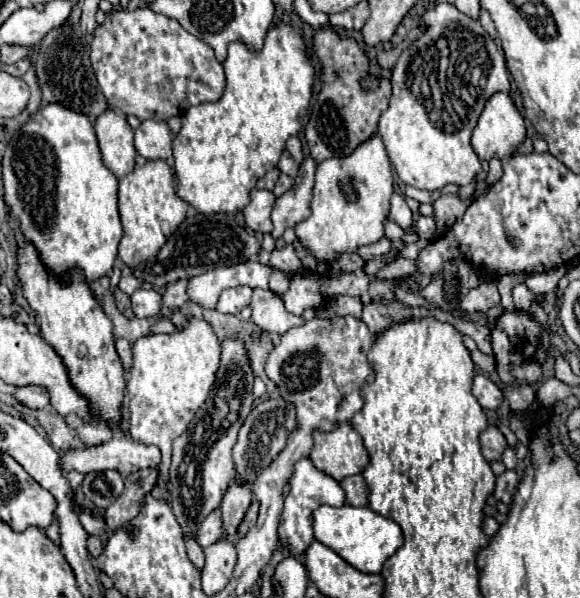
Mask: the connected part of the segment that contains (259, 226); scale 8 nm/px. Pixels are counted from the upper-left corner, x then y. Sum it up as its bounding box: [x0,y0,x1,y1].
[242,188,276,232]

